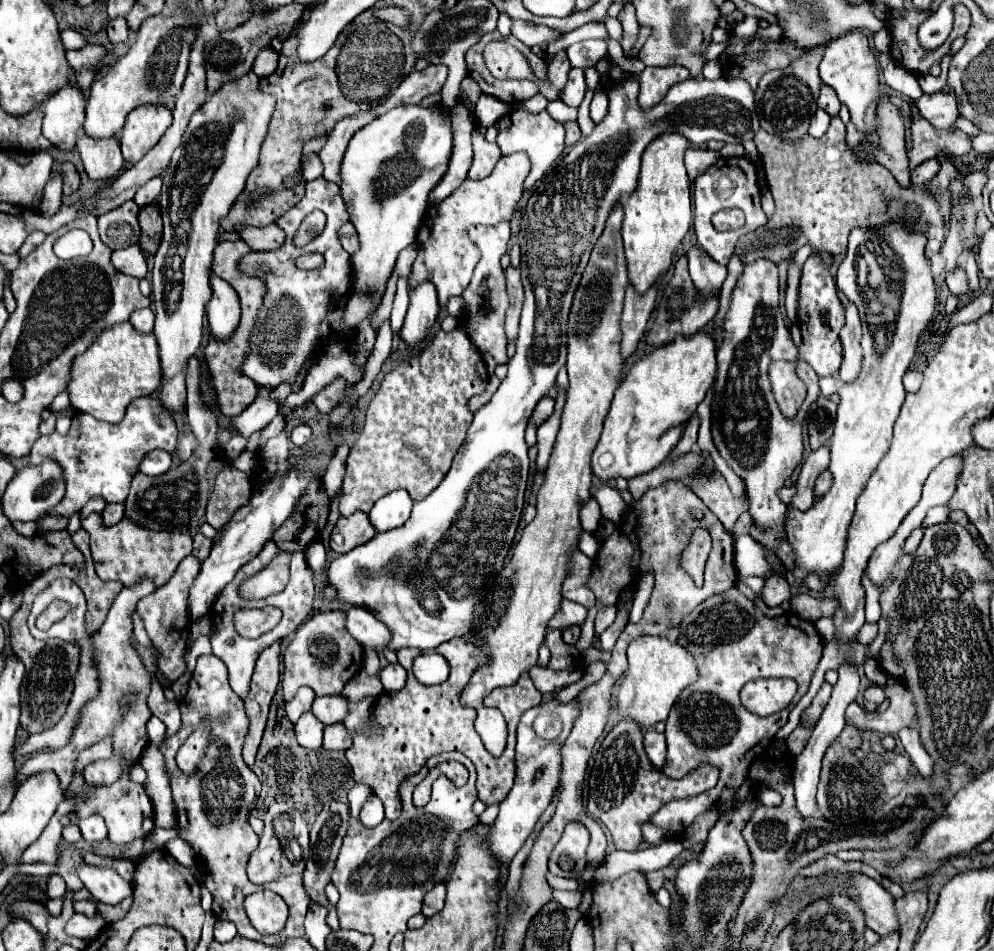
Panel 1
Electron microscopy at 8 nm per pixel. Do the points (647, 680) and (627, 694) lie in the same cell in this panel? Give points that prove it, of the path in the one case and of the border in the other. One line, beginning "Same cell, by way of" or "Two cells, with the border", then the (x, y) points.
Same cell, by way of (630, 685)

